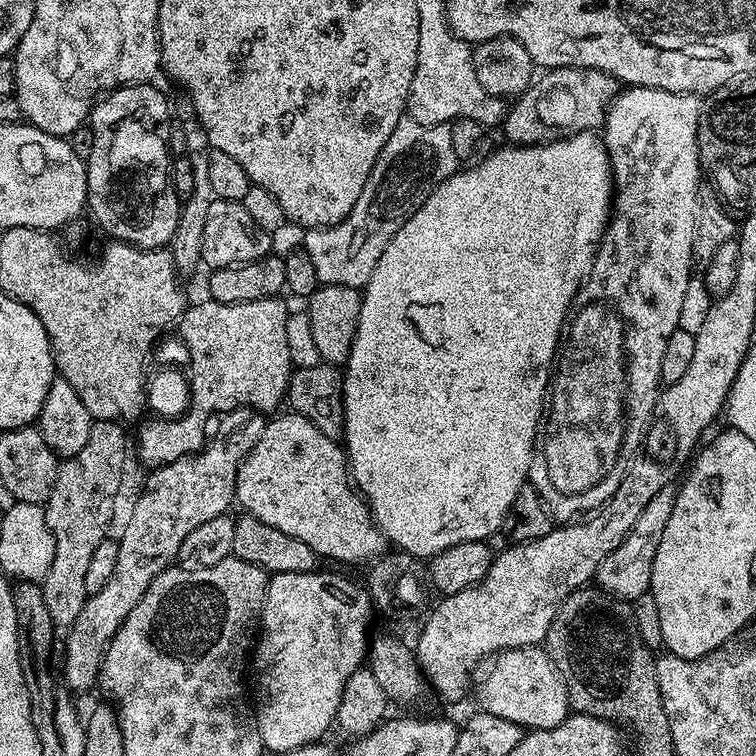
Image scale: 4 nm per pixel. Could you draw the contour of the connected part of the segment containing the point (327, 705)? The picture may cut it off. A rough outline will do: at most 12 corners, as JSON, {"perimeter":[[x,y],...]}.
{"perimeter":[[275,573],[254,644],[269,753],[323,741],[371,595]]}

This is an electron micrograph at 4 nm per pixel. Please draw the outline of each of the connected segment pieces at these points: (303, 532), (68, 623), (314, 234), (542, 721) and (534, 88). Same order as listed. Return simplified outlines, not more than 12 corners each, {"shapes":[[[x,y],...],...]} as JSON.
{"shapes":[[[288,410],[240,461],[235,503],[317,557],[384,535],[343,447]],[[95,421],[43,505],[53,629],[88,601],[86,569],[124,480],[123,423]],[[405,118],[354,210],[309,228],[321,284],[363,289],[458,170],[448,124]],[[543,647],[511,648],[474,684],[479,711],[524,730],[570,715]],[[550,68],[511,101],[509,145],[599,129],[618,81]]]}

